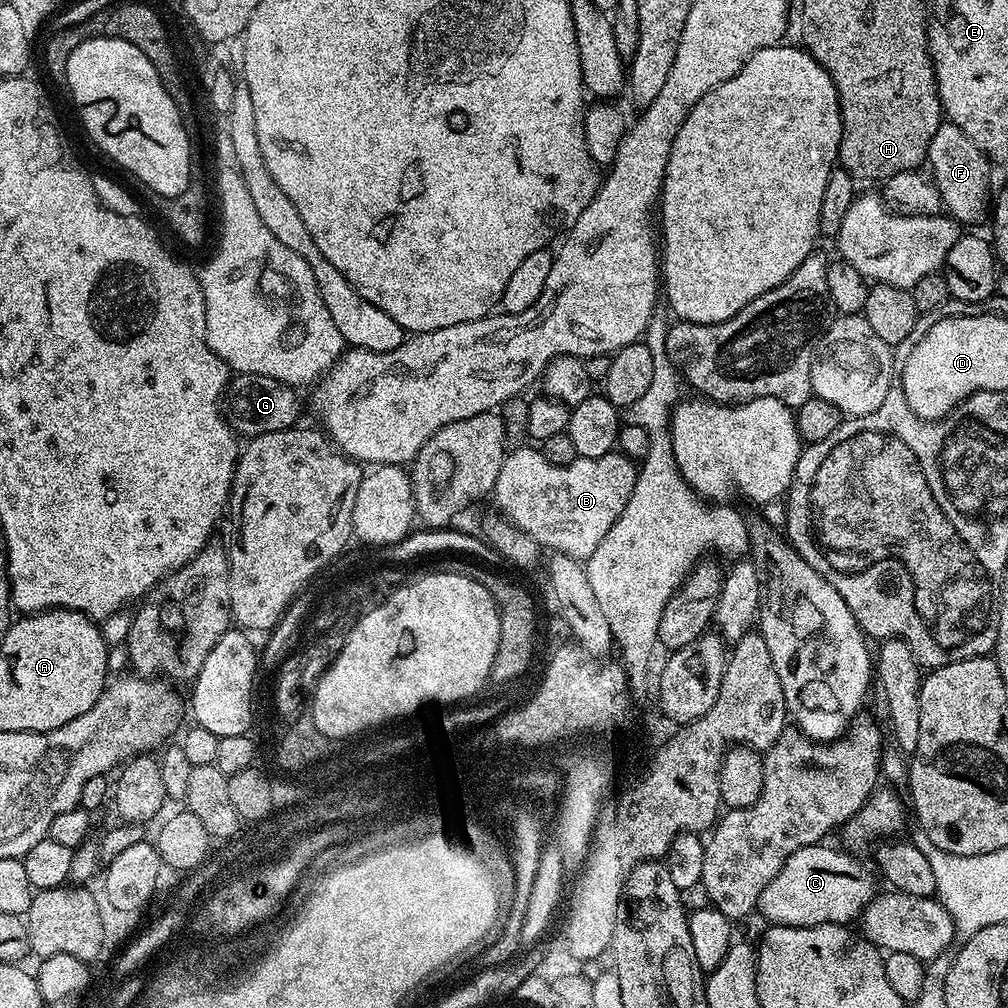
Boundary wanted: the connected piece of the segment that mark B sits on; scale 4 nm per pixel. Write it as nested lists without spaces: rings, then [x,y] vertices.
[[[525,446],[505,455],[502,470],[494,489],[499,515],[517,524],[523,532],[533,536],[545,549],[577,558],[587,558],[598,550],[598,542],[606,538],[610,526],[618,522],[618,514],[626,510],[638,471],[637,461],[631,460],[619,450],[607,452],[597,460],[577,458],[570,466],[554,466],[546,462],[539,447]]]

